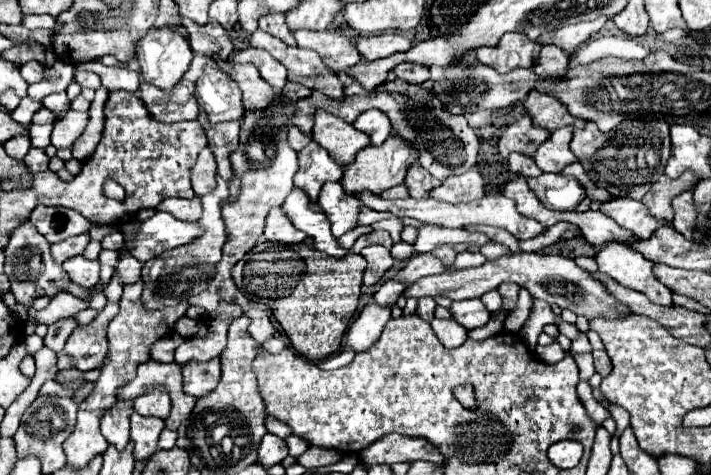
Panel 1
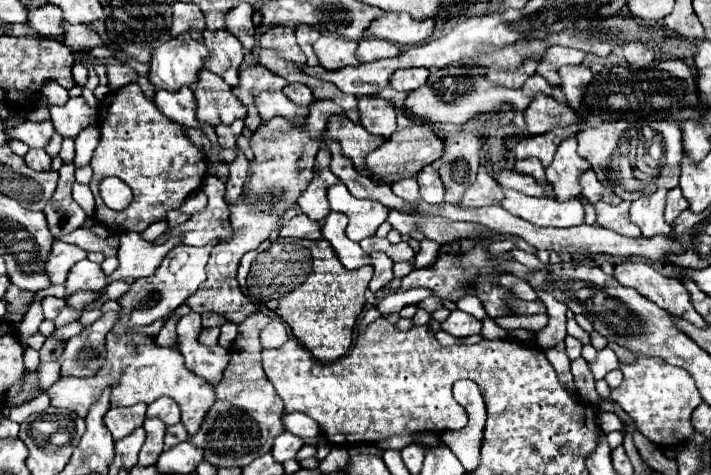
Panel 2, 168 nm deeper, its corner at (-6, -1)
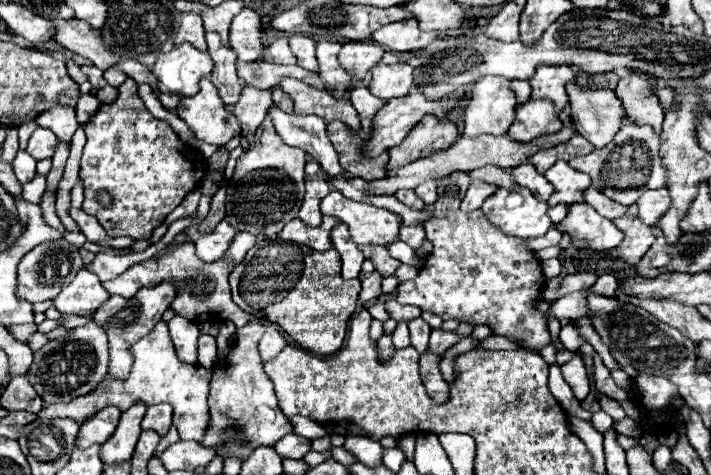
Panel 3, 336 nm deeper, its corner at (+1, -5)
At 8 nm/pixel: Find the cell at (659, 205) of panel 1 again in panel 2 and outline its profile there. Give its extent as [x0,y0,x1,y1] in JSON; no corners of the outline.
[631,188,673,238]

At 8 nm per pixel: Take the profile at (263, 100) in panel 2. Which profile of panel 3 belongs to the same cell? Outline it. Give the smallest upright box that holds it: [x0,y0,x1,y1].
[270,106,342,176]

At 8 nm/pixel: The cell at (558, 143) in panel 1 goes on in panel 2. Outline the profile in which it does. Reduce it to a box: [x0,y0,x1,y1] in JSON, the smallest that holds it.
[547,138,589,200]

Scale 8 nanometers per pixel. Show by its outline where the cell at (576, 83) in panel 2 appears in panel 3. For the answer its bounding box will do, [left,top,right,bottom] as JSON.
[566,84,626,148]

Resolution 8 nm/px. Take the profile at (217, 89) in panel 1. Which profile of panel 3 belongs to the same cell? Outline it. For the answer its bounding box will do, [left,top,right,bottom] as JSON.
[176,78,240,146]

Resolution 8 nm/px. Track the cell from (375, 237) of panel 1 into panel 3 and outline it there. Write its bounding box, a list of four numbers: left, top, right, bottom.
[360,246,400,276]

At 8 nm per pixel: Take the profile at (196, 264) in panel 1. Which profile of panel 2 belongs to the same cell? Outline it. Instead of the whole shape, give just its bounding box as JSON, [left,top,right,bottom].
[119,240,217,326]

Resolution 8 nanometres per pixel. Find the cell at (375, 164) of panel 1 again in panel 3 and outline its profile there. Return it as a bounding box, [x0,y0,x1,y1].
[388,116,458,170]

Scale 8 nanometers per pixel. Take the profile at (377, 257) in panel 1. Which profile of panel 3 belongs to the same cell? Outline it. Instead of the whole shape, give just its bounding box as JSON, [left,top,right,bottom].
[358,260,382,302]

